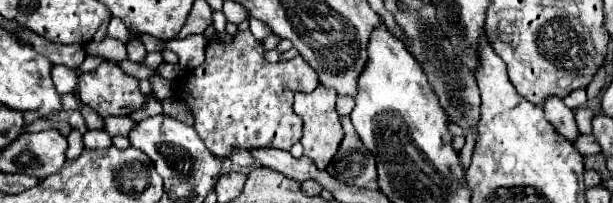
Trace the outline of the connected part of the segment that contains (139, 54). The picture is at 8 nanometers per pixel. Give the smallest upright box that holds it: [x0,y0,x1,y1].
[126,40,148,63]

